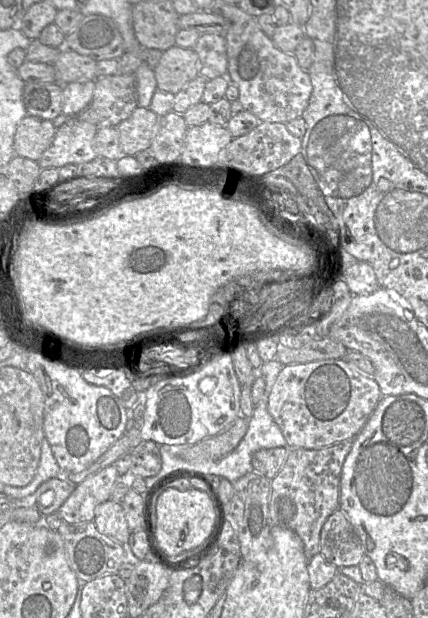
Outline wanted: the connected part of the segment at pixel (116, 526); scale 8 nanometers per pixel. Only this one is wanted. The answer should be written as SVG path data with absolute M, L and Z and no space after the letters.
M108 499L97 506L93 522L104 536L119 543L128 543L130 530L122 505Z

